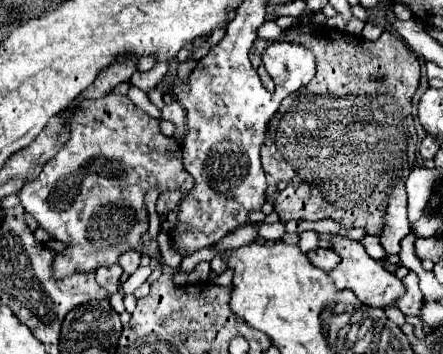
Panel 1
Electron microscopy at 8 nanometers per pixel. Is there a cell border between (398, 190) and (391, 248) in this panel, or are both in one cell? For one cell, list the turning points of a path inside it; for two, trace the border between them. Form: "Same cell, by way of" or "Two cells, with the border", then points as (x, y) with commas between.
Same cell, by way of (398, 219)

